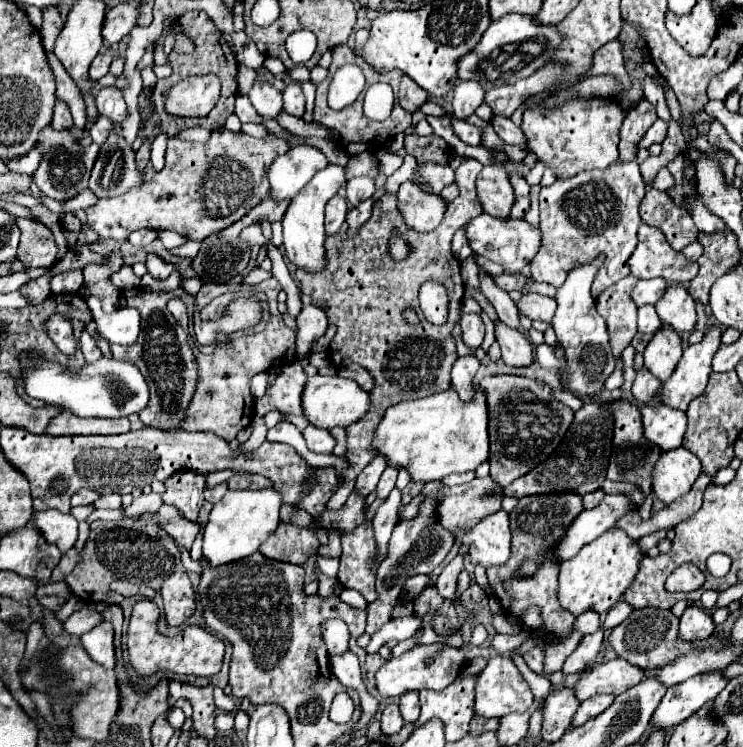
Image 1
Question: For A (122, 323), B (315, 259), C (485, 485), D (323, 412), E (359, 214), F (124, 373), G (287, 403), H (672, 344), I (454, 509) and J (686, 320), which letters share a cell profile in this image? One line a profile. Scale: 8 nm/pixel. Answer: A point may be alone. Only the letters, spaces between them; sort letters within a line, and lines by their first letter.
A
B
C I
D
E
F
G
H
J

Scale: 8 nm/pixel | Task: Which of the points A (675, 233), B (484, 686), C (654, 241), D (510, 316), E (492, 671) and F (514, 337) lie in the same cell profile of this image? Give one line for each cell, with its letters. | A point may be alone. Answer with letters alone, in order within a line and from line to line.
A
B E
C
D
F

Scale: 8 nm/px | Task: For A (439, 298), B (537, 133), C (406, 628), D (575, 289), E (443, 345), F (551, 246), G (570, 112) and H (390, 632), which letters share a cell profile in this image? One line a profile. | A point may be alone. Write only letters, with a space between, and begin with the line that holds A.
A
B G
C H
D
E
F

